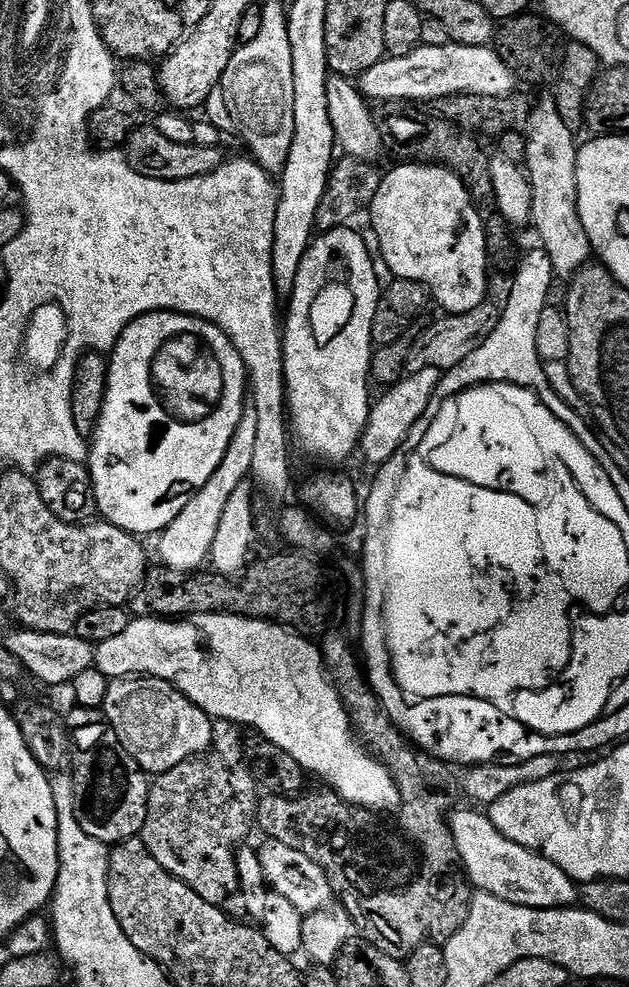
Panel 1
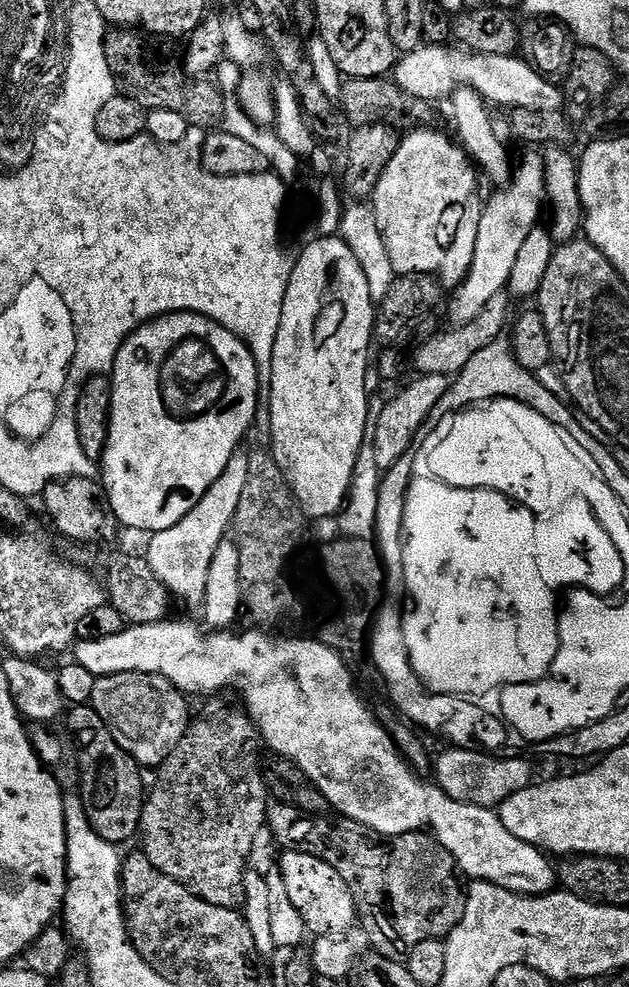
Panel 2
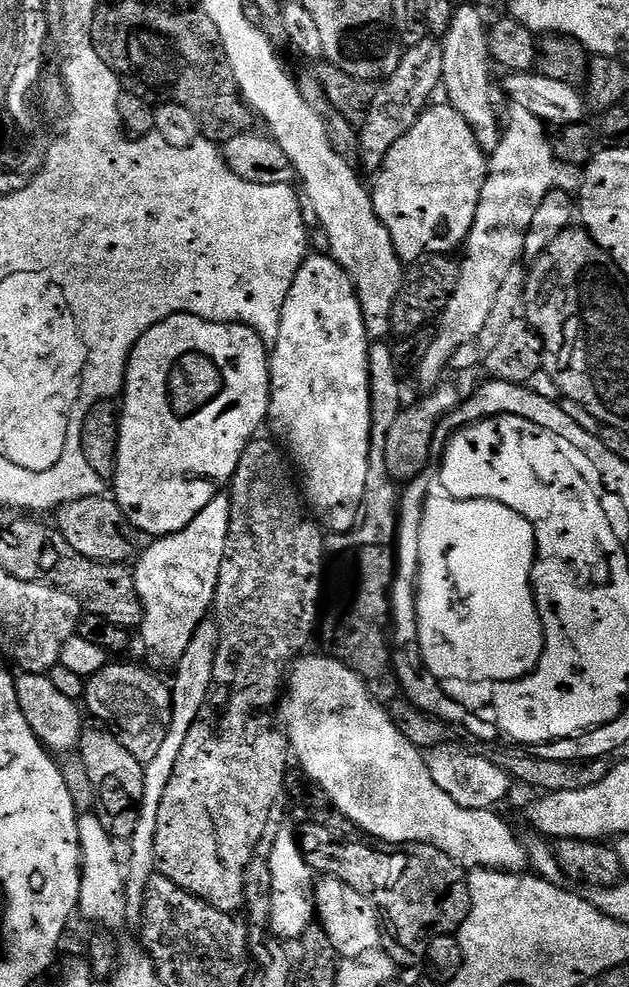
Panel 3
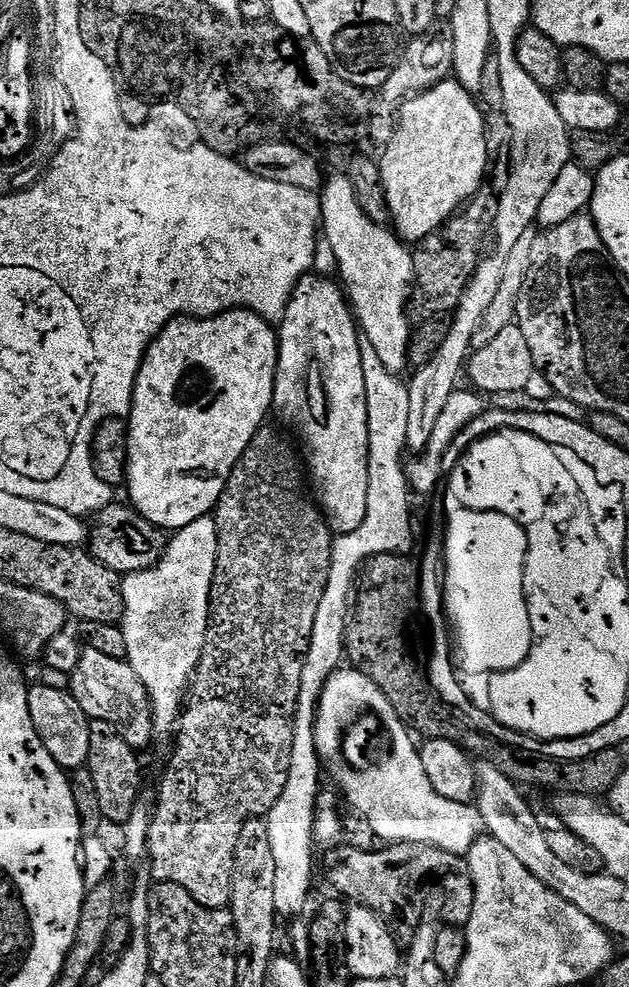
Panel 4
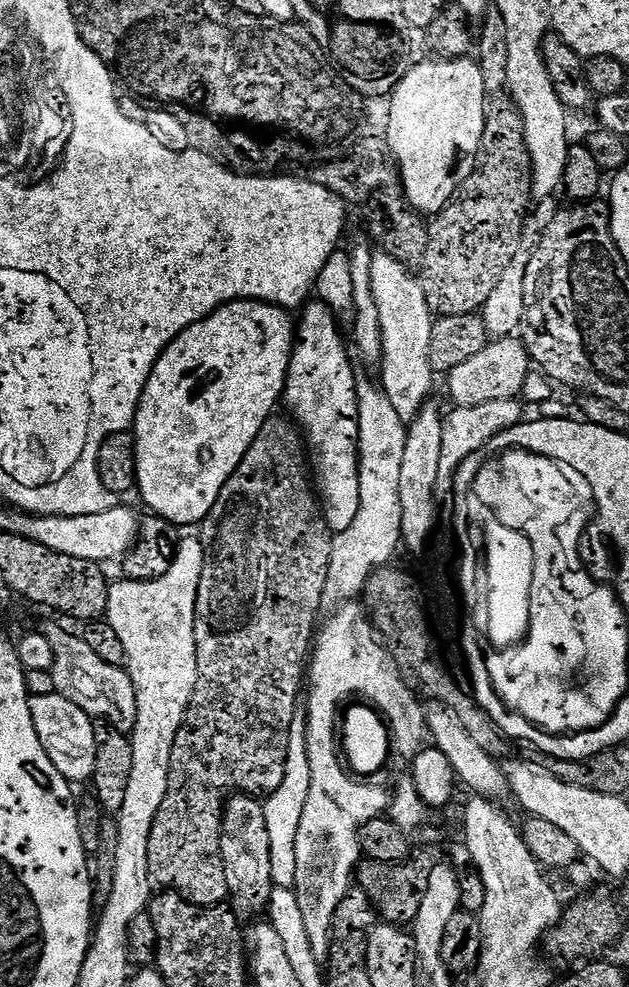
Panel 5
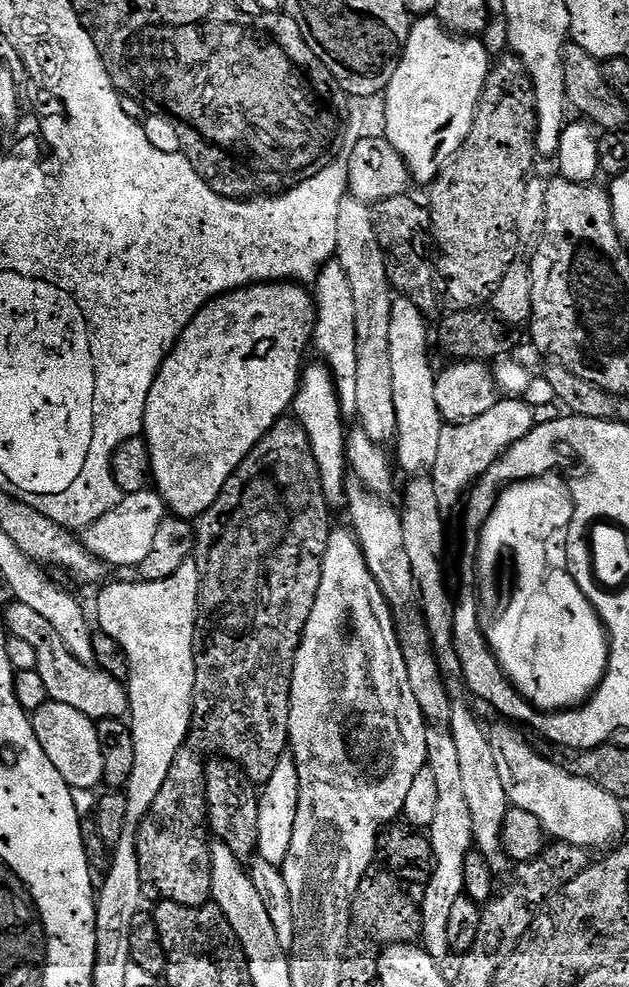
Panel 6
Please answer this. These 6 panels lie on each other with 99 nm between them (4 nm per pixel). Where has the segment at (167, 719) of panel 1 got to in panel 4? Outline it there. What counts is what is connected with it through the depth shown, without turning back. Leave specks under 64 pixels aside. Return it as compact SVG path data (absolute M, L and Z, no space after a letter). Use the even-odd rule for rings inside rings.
M85 647L80 653L78 666L70 674L70 694L78 702L78 706L82 706L89 721L110 722L110 726L118 730L120 737L130 747L143 750L154 740L156 731L148 691L127 660L106 658L106 654L101 654L99 650Z

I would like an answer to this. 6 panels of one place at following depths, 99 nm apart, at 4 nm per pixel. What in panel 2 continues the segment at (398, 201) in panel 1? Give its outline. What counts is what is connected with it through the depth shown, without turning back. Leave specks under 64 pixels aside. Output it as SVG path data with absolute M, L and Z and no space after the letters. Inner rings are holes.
M424 126L419 130L412 130L401 139L398 150L390 158L386 170L382 170L382 178L378 178L378 186L370 198L372 213L376 215L376 225L382 234L382 242L386 242L386 254L390 254L390 266L394 266L397 274L402 276L435 276L445 289L454 290L464 281L470 270L470 262L474 262L474 242L478 238L478 222L482 211L482 196L476 193L477 169L474 167L469 155L463 147L451 135L444 132L435 132L437 129L432 126Z

